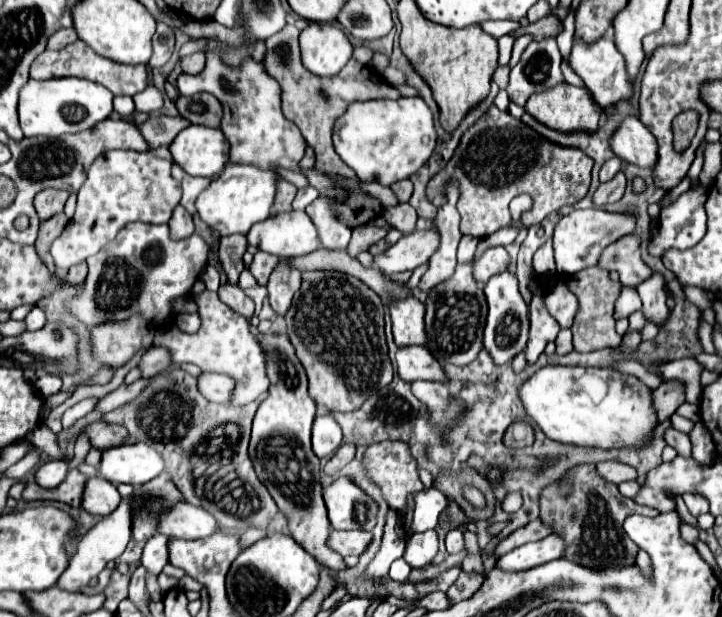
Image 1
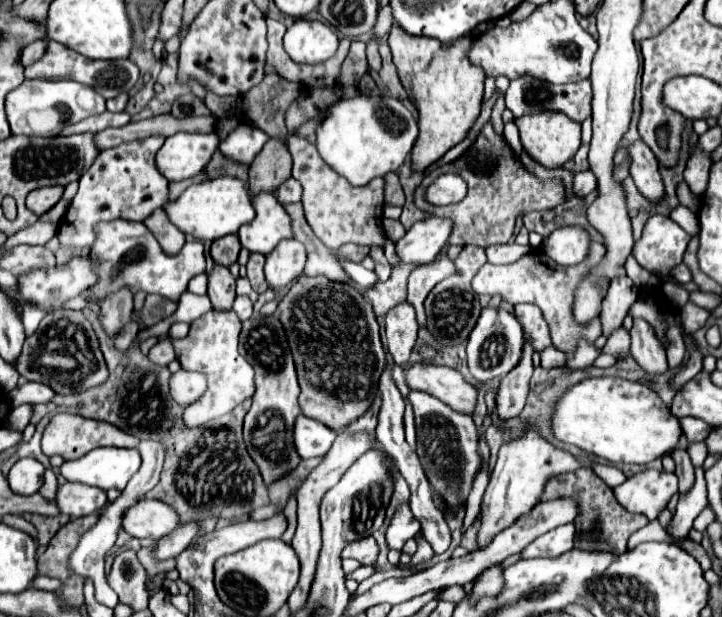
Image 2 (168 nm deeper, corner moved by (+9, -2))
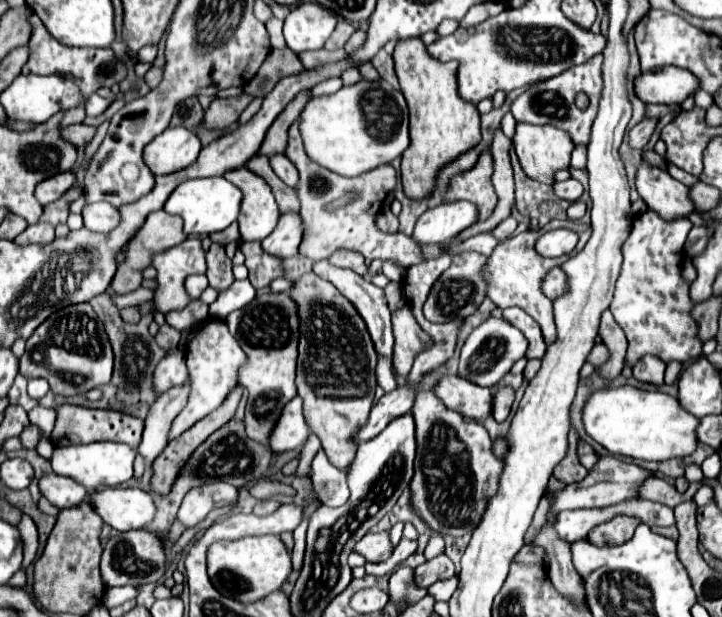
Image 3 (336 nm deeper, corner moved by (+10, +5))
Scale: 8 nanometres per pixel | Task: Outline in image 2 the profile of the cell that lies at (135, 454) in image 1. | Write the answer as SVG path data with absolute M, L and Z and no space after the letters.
M95 448L77 460L63 462L59 472L67 482L123 490L139 466L141 456L135 448Z

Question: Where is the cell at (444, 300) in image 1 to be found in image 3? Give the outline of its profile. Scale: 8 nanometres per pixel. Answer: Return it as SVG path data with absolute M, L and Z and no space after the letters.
M464 251L464 253L452 255L450 269L446 269L446 273L442 273L442 277L438 277L438 281L432 285L430 295L424 303L424 315L428 317L428 321L432 321L432 323L460 321L478 309L478 305L486 297L486 283L480 277L484 261L486 261L486 257L476 251Z

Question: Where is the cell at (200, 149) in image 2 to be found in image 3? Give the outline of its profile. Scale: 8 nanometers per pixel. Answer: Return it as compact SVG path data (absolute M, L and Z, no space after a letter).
M170 127L146 145L144 161L154 175L168 175L194 163L200 149L202 143L194 131L186 127Z

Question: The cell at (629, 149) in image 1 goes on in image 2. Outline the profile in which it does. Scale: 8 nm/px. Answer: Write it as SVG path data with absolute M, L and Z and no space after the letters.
M643 140L631 144L629 154L633 158L629 172L631 172L635 186L649 202L653 204L661 202L665 198L665 188L663 188L663 180L659 174L659 164L657 164L655 154Z

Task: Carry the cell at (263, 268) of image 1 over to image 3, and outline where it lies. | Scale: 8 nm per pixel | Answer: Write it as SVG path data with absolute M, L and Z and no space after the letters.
M258 241L242 243L242 253L246 255L246 267L250 271L250 283L256 289L268 287L276 277L282 275L282 261L264 253Z

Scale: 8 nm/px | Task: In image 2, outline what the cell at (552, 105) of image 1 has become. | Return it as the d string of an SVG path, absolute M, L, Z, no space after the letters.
M541 112L535 116L523 116L519 120L515 120L519 134L521 134L521 142L523 148L527 150L527 154L541 166L545 168L557 168L563 166L565 162L569 162L575 152L581 146L581 124L569 120L563 114L557 112Z

